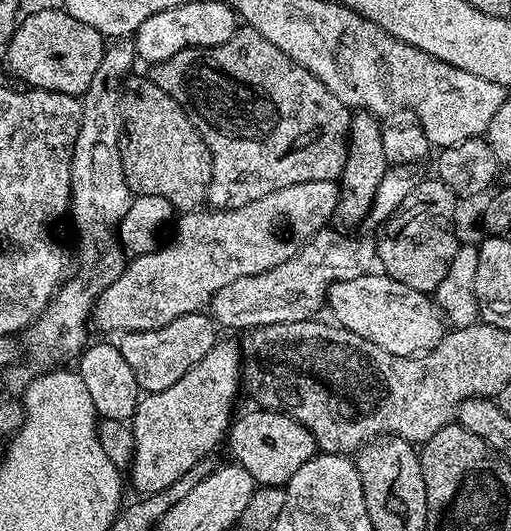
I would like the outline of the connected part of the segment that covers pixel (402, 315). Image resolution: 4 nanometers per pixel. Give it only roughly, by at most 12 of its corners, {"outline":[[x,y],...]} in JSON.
{"outline":[[385,274],[335,282],[339,328],[388,354],[436,347],[444,316]]}

